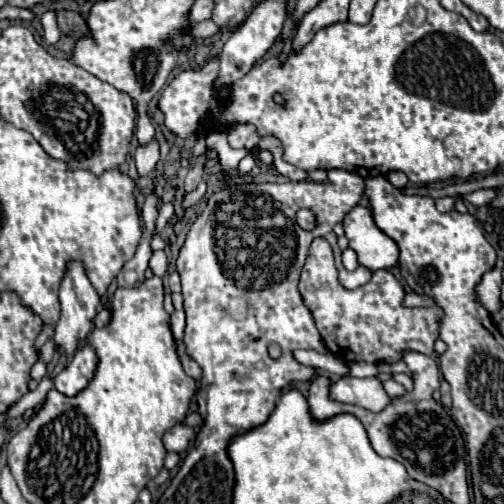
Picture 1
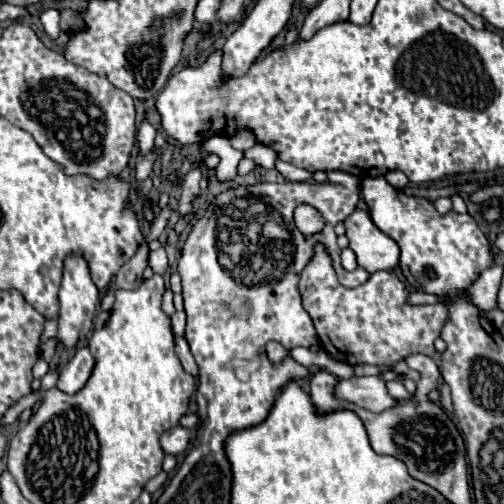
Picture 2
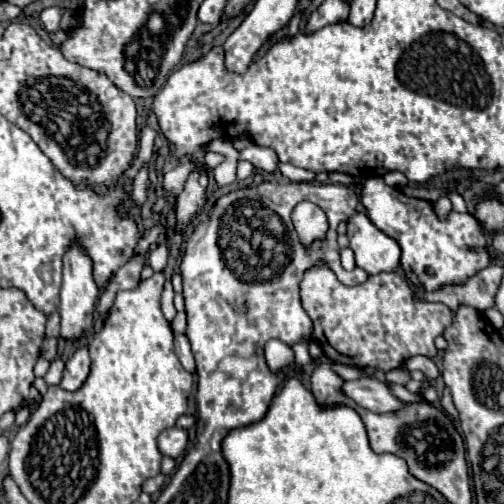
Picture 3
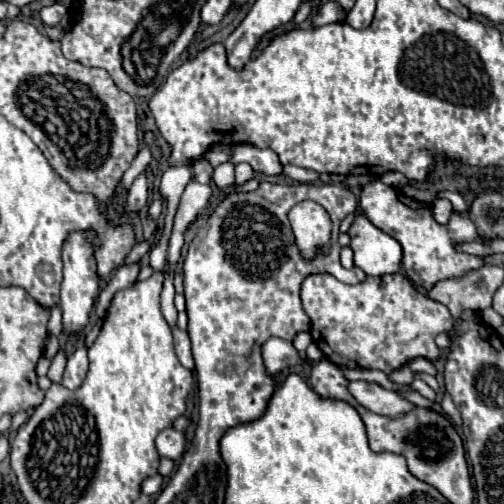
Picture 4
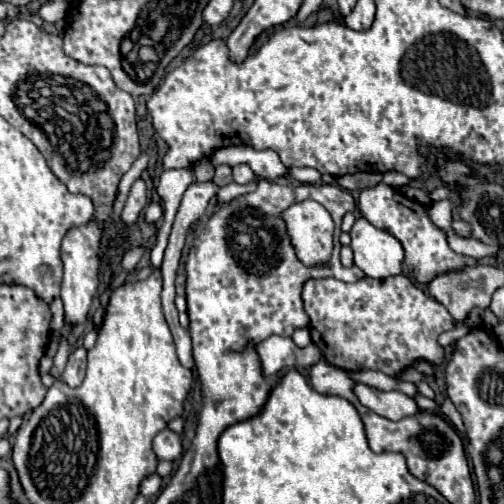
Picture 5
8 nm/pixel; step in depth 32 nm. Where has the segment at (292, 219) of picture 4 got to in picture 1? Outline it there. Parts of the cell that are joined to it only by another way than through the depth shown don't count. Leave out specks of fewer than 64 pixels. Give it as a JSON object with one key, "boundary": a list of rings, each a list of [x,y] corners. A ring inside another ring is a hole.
{"boundary":[[[300,208],[300,210],[296,212],[296,222],[298,222],[298,226],[300,226],[302,230],[314,230],[314,228],[318,226],[316,214],[314,214],[312,210],[308,210],[308,208]]]}

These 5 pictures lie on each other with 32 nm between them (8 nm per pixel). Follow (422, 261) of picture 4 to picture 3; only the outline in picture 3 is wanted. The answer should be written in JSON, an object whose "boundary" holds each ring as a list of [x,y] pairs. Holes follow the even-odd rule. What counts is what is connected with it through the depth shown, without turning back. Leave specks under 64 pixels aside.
{"boundary":[[[368,178],[364,182],[360,202],[366,208],[366,214],[372,224],[400,244],[400,264],[404,268],[406,278],[416,284],[418,276],[418,284],[426,292],[436,290],[442,284],[464,282],[468,276],[490,264],[484,232],[480,232],[478,222],[470,214],[450,212],[448,220],[442,222],[436,218],[430,202],[408,198],[398,188],[386,186],[382,178]],[[472,246],[478,246],[478,250],[470,250]]]}

